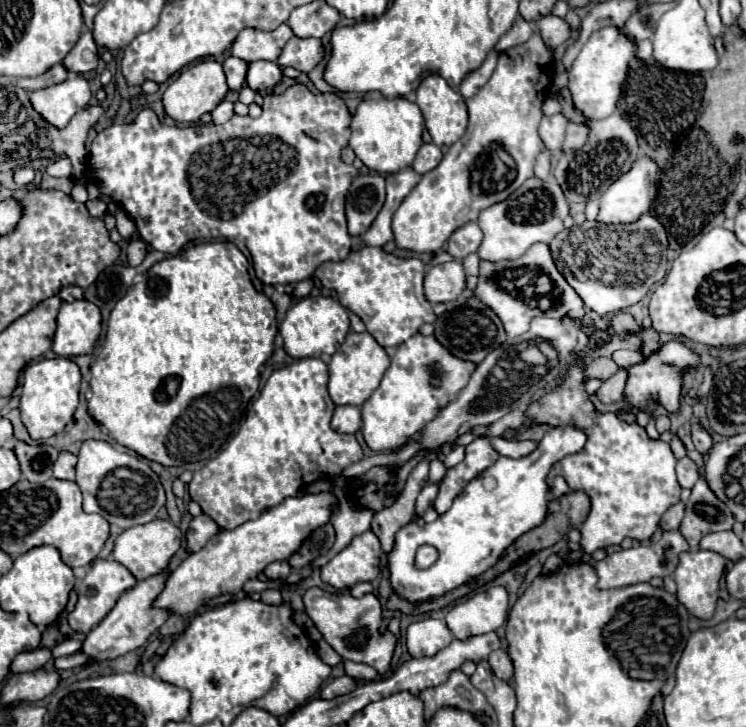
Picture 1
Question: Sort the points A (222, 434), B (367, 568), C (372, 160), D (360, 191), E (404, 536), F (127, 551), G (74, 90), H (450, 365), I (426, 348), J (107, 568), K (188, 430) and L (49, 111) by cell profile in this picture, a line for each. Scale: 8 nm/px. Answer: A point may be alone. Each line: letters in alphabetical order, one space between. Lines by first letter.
A K
B
C
D
E
F
G L
H I
J

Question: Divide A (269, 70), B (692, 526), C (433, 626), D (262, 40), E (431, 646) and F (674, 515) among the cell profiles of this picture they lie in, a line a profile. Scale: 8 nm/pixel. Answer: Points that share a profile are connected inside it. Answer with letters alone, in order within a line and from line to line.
A
B
C E
D
F

